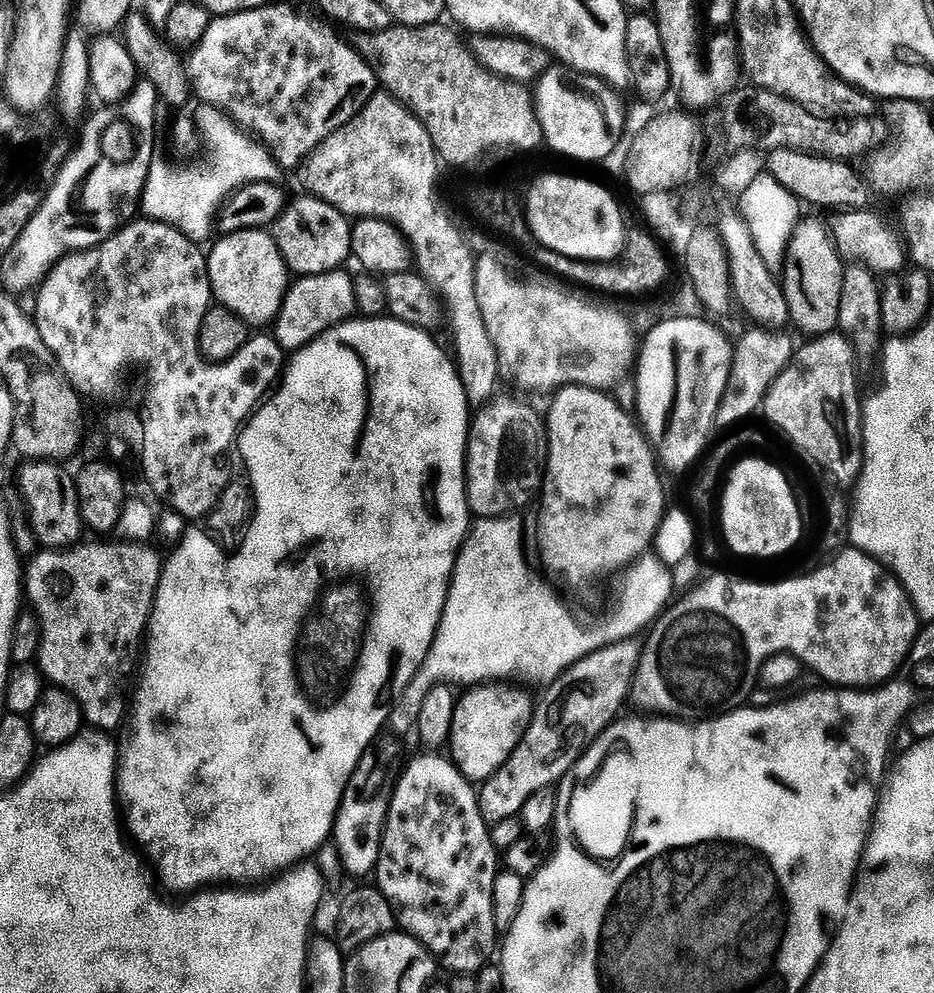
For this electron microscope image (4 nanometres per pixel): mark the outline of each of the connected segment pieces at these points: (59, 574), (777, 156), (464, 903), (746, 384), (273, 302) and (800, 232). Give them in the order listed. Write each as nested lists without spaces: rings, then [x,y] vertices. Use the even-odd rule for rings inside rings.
[[[121,542],[122,544],[87,544],[81,543],[71,550],[40,550],[40,553],[26,564],[26,600],[36,607],[40,615],[40,661],[38,667],[55,687],[68,692],[78,701],[84,711],[85,721],[93,729],[105,734],[112,734],[116,727],[125,723],[130,711],[130,685],[138,672],[138,661],[142,656],[142,645],[146,640],[148,620],[152,617],[152,603],[158,590],[162,571],[162,556],[159,556],[147,543]]]
[[[792,148],[776,149],[766,156],[767,175],[774,177],[782,186],[786,186],[786,190],[790,190],[790,194],[795,196],[797,201],[805,205],[817,204],[820,208],[838,208],[836,210],[863,209],[868,204],[869,185],[862,179],[861,173],[859,176],[851,168],[852,166],[843,160],[815,156]]]
[[[468,780],[464,784],[456,784],[456,786],[460,786],[460,810],[464,810],[464,812],[460,812],[460,822],[456,822],[456,832],[452,834],[452,830],[448,832],[448,830],[446,830],[446,826],[444,826],[444,828],[438,828],[438,830],[434,830],[434,832],[432,832],[432,834],[438,834],[438,838],[428,840],[428,838],[432,838],[432,836],[428,836],[428,834],[430,834],[430,832],[428,832],[428,830],[430,830],[430,826],[426,824],[426,828],[422,828],[422,830],[426,830],[426,840],[424,840],[424,836],[422,836],[422,834],[418,836],[418,840],[416,840],[416,838],[414,838],[414,840],[410,840],[410,834],[394,834],[394,824],[385,825],[384,841],[380,847],[380,860],[376,863],[374,880],[379,887],[380,893],[392,903],[392,907],[396,910],[396,918],[399,927],[403,929],[407,935],[415,938],[419,944],[423,944],[424,947],[432,953],[433,957],[435,957],[435,959],[443,965],[443,967],[445,964],[445,966],[449,968],[451,971],[450,973],[476,974],[479,973],[480,969],[489,967],[491,960],[488,959],[490,959],[491,956],[493,959],[494,953],[498,948],[498,936],[496,940],[498,929],[496,927],[496,919],[494,918],[494,882],[496,881],[496,874],[498,871],[498,865],[496,865],[498,850],[492,841],[490,825],[486,823],[484,815],[480,813],[480,798],[477,789],[474,787],[473,781]]]
[[[756,330],[753,336],[744,336],[735,345],[735,356],[733,358],[732,373],[729,384],[726,386],[725,396],[718,406],[716,423],[724,430],[732,430],[743,422],[747,416],[761,411],[764,399],[768,397],[768,391],[772,384],[780,377],[781,372],[788,367],[789,360],[794,355],[794,344],[783,340],[782,335],[775,334],[770,330]]]
[[[264,230],[234,232],[220,238],[212,252],[210,248],[207,253],[208,280],[212,283],[213,297],[249,326],[271,325],[279,317],[290,287],[288,266],[276,240]]]
[[[801,219],[796,225],[796,232],[788,243],[788,254],[782,266],[782,287],[784,294],[790,294],[790,288],[800,290],[802,300],[812,308],[816,320],[822,320],[824,330],[804,331],[808,338],[833,335],[840,328],[840,303],[842,302],[842,282],[844,281],[845,261],[837,252],[836,241],[833,235],[816,220]]]

